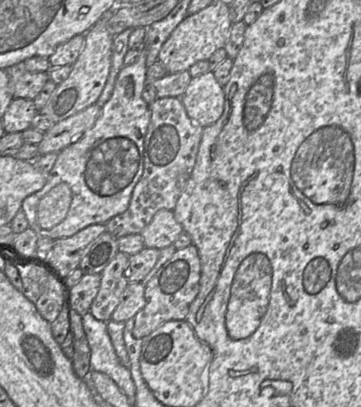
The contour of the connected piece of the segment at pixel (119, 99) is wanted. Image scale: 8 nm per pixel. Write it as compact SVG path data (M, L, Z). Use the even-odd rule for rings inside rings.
M143 40L137 61L131 65L124 65L119 71L111 97L103 105L93 126L80 136L78 141L58 152L57 160L47 175L45 185L23 200L21 210L26 215L28 228L34 230L39 237L48 237L52 240L68 238L89 225L107 223L113 217L125 212L129 207L133 189L144 170L144 139L150 123L150 105L143 99L147 68ZM60 183L68 184L72 191L72 201L68 213L65 219L55 227L51 229L41 228L36 223L38 202L49 190Z

